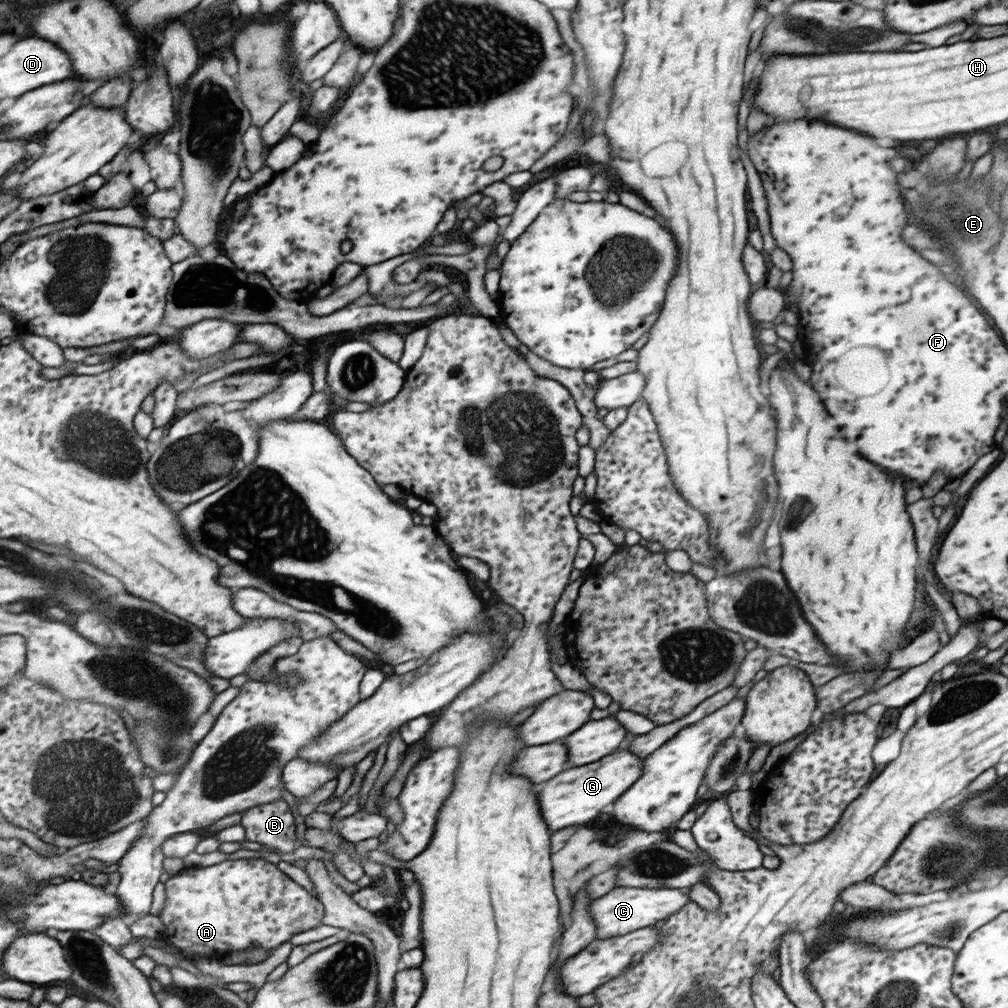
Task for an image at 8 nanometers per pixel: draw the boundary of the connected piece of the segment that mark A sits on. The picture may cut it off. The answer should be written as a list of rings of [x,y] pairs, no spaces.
[[[261,858],[224,860],[206,868],[183,868],[166,882],[167,900],[159,918],[165,924],[161,939],[172,944],[188,958],[219,958],[235,950],[249,948],[279,948],[289,942],[295,934],[307,932],[319,926],[325,918],[325,908],[303,886],[299,886],[276,864]]]

